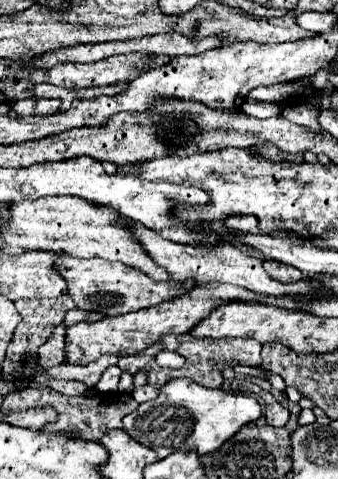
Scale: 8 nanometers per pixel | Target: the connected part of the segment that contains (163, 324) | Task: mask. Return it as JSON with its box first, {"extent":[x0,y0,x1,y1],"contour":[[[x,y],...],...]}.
{"extent":[64,284,300,366],"contour":[[[204,284],[204,286],[196,286],[194,290],[190,290],[190,292],[178,296],[170,302],[162,302],[162,304],[152,306],[152,308],[130,312],[126,316],[106,316],[94,324],[80,322],[80,324],[68,328],[66,330],[66,348],[64,348],[66,360],[72,364],[84,366],[92,360],[98,360],[104,354],[112,354],[118,358],[134,356],[140,350],[158,342],[160,336],[190,332],[190,328],[194,328],[194,324],[198,324],[198,320],[204,320],[214,308],[218,308],[218,304],[228,304],[230,300],[248,300],[248,302],[258,300],[264,304],[278,304],[278,306],[290,308],[290,310],[297,310],[300,304],[294,303],[294,300],[290,298],[272,300],[266,296],[258,296],[256,292],[250,292],[246,288],[236,288],[230,284]]]}

